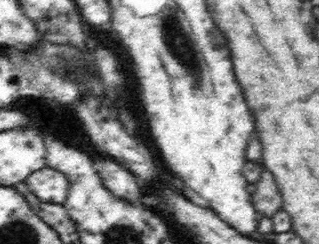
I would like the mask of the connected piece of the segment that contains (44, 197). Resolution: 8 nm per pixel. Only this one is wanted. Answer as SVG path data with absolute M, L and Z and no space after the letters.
M46 166L29 175L24 182L39 201L62 205L66 202L69 181L58 170Z

